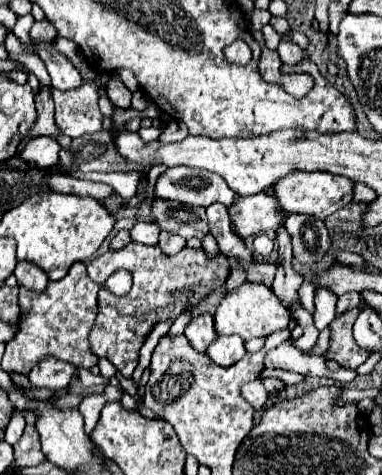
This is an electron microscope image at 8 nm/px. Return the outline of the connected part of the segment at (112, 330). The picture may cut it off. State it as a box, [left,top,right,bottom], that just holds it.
[88,243,230,377]

